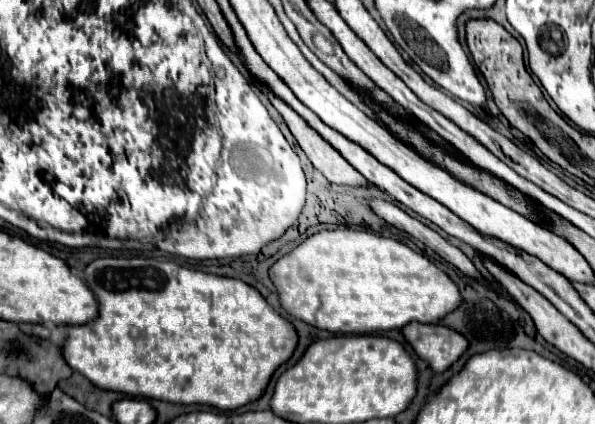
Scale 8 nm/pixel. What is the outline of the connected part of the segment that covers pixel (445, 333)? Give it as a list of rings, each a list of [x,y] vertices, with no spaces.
[[[408,324],[404,336],[434,372],[446,372],[468,350],[468,338],[442,324]]]

